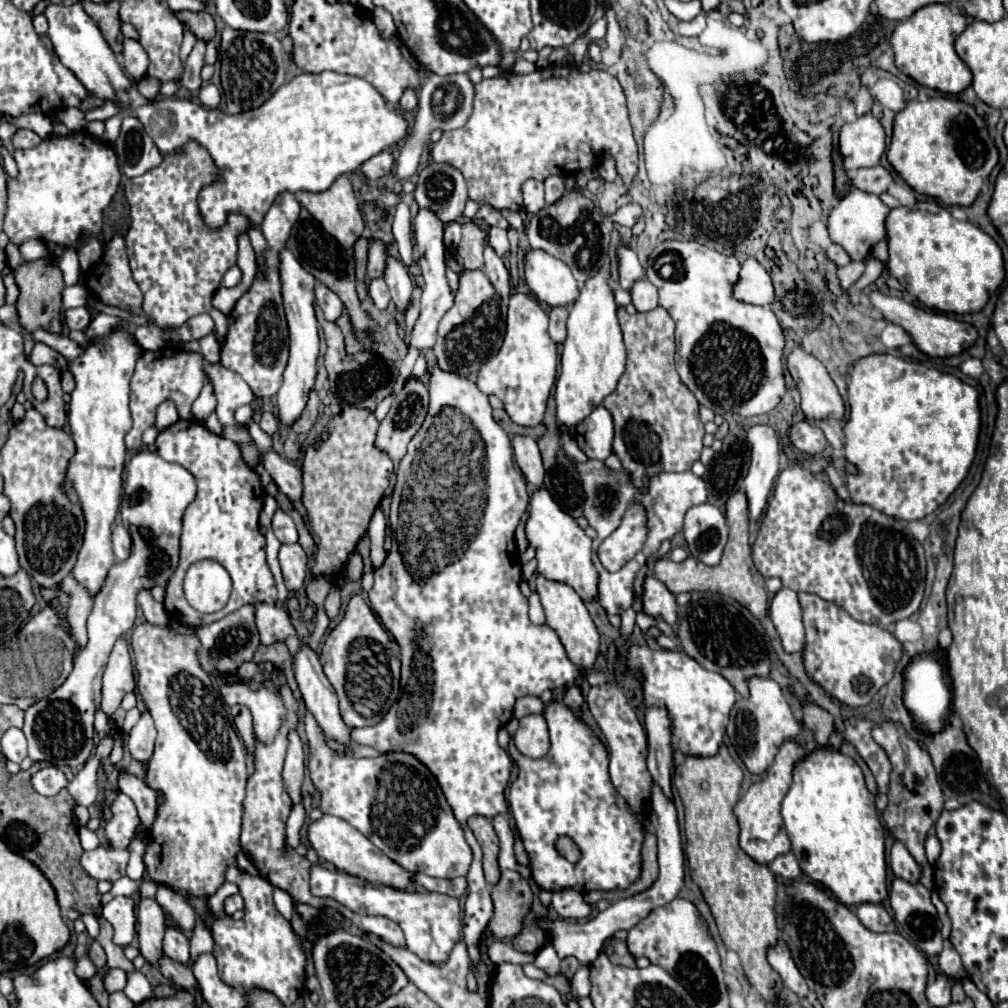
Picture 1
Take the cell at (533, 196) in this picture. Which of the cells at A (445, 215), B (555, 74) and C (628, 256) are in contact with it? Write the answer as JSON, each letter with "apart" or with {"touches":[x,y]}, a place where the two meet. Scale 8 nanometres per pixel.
{"A":"apart","B":{"touches":[523,184]},"C":"apart"}

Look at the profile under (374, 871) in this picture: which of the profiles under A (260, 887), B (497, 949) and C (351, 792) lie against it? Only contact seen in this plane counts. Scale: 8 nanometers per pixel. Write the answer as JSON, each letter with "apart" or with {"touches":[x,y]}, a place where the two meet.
{"A":"apart","B":"apart","C":{"touches":[369,841]}}

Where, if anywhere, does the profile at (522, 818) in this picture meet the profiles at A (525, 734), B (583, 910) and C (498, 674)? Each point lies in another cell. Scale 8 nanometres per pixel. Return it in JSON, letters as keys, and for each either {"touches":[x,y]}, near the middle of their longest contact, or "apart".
{"A":{"touches":[548,747]},"B":{"touches":[569,887]},"C":{"touches":[506,796]}}

